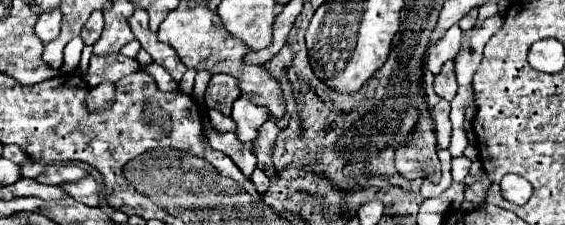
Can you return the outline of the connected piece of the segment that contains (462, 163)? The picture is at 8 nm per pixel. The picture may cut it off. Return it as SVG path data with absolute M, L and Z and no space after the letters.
M458 157L458 159L452 159L452 177L456 181L464 181L464 177L468 175L470 171L470 161L466 157Z

